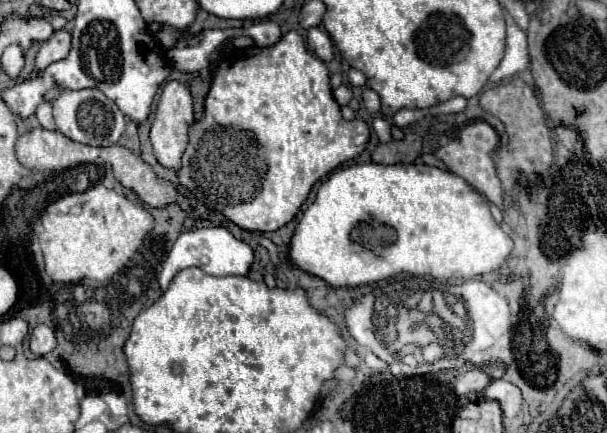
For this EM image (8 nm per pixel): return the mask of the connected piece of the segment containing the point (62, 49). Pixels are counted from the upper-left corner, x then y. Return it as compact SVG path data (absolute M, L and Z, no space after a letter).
M57 30L53 34L53 38L49 38L43 44L39 44L37 62L35 62L35 74L41 74L41 70L45 70L49 64L67 58L69 48L71 48L71 34L65 32L65 30Z

